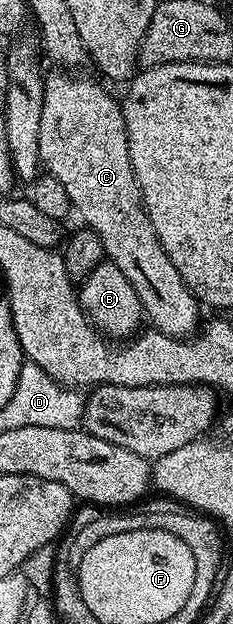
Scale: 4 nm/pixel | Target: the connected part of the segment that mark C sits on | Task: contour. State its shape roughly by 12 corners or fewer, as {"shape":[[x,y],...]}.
{"shape":[[45,79],[39,155],[156,332],[202,306],[141,201],[122,102]]}

